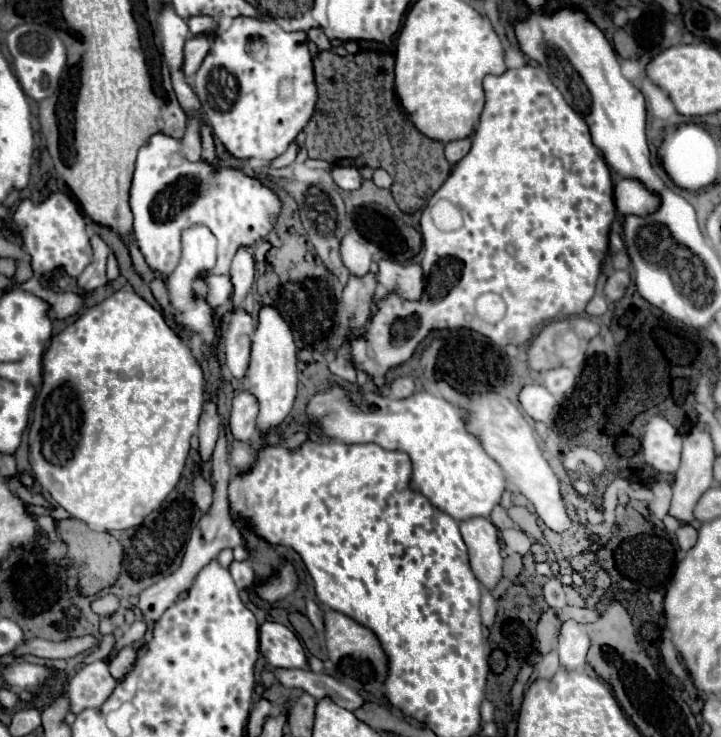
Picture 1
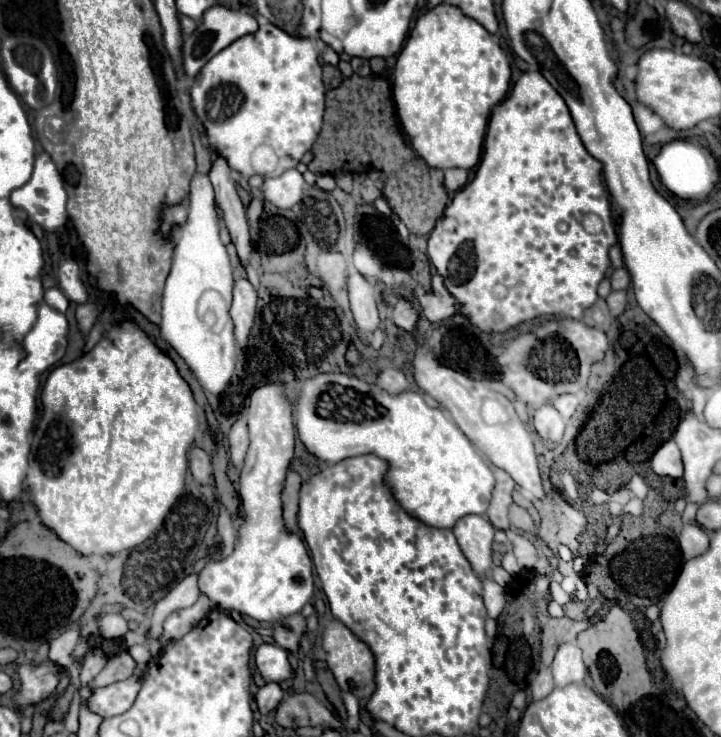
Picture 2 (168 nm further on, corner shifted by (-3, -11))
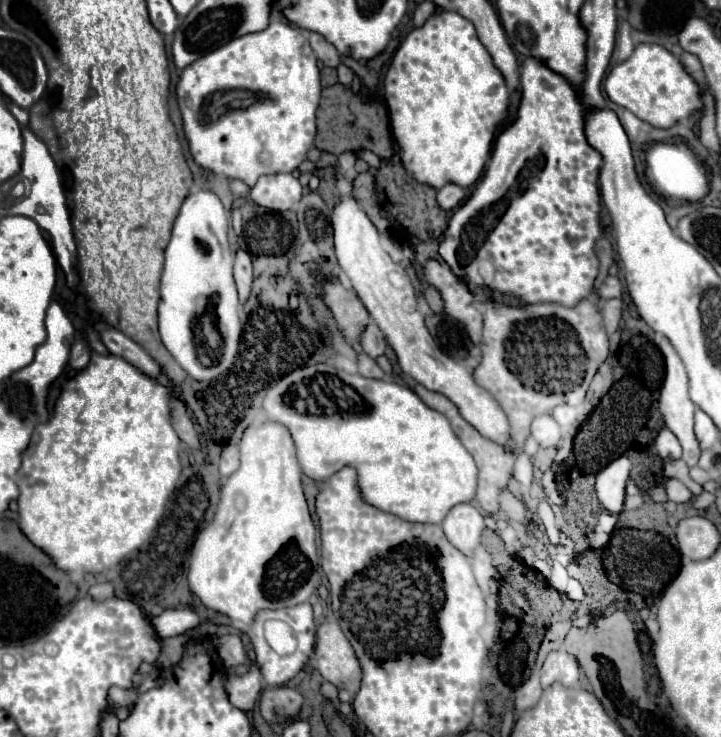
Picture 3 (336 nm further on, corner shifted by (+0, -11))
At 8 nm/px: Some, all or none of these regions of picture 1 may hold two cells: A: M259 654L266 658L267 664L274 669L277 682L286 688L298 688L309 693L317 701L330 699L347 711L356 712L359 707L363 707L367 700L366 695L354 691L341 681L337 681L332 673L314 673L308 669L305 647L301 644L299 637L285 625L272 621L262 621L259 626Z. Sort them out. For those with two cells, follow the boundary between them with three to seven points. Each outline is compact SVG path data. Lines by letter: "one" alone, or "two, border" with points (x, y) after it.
A: two, border (274, 669), (302, 667), (307, 669)

